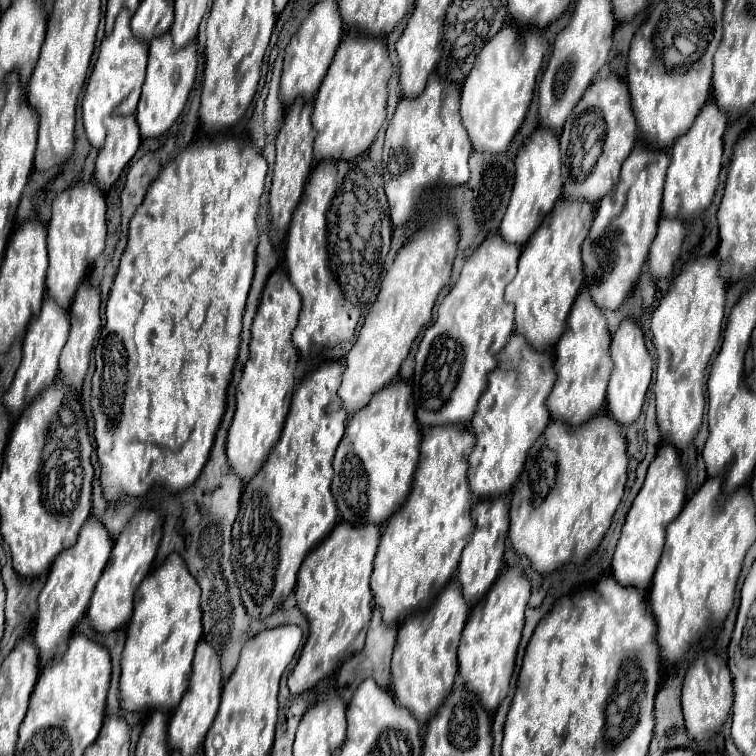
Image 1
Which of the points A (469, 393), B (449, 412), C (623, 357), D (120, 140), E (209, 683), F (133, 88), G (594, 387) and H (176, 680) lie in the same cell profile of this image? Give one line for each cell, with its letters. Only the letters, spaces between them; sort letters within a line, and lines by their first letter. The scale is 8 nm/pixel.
A B
C
D
E
F
G
H

